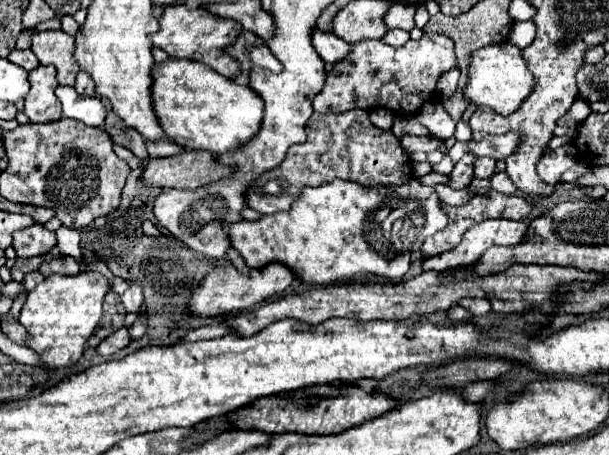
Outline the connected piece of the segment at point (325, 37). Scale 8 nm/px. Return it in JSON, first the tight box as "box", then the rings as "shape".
{"box":[312,27,350,63],"shape":[[[314,27],[314,31],[312,31],[312,47],[328,63],[336,63],[338,59],[344,59],[346,51],[350,49],[350,45],[346,41],[342,41],[334,33],[322,31],[318,27]]]}

